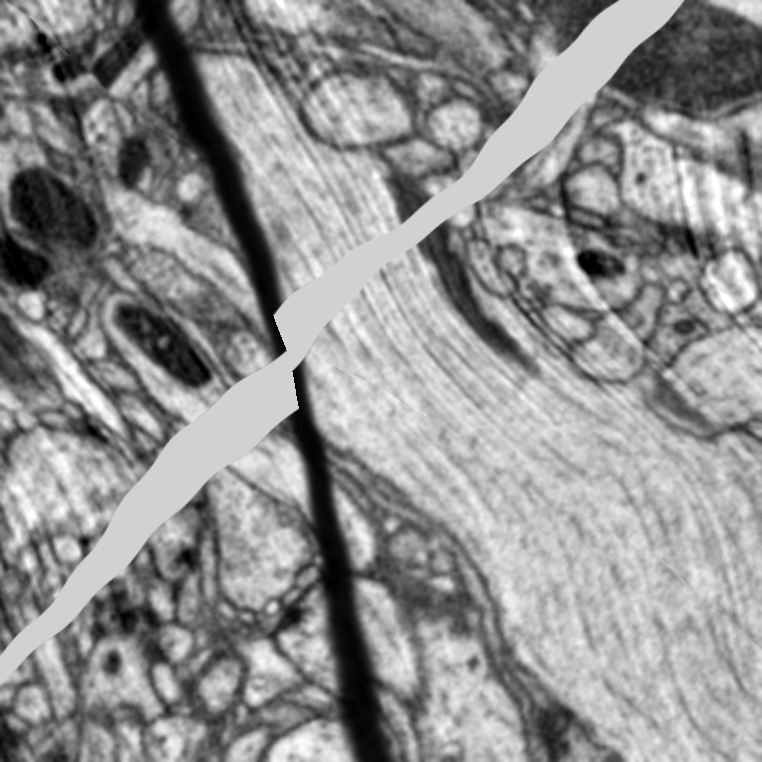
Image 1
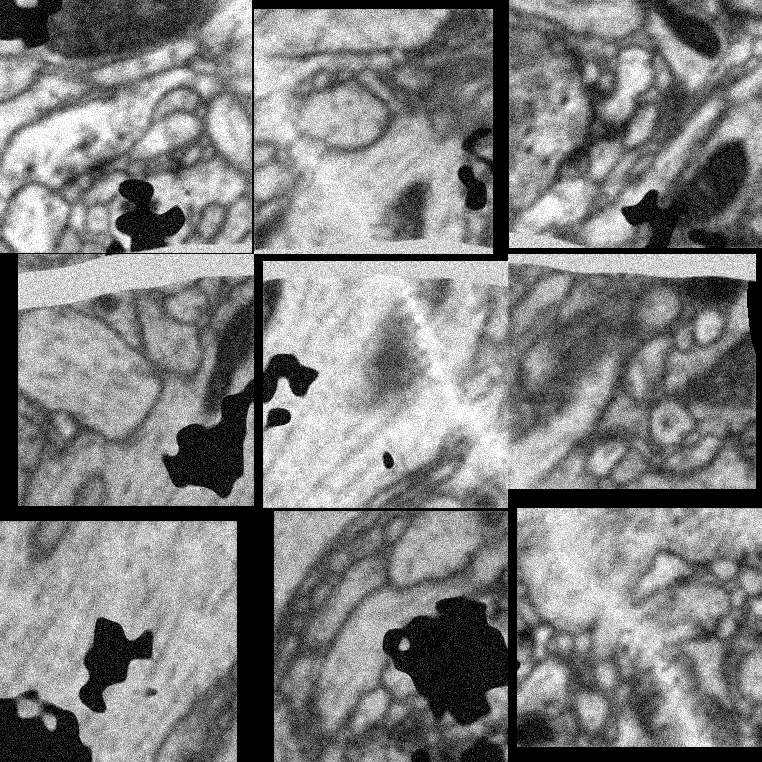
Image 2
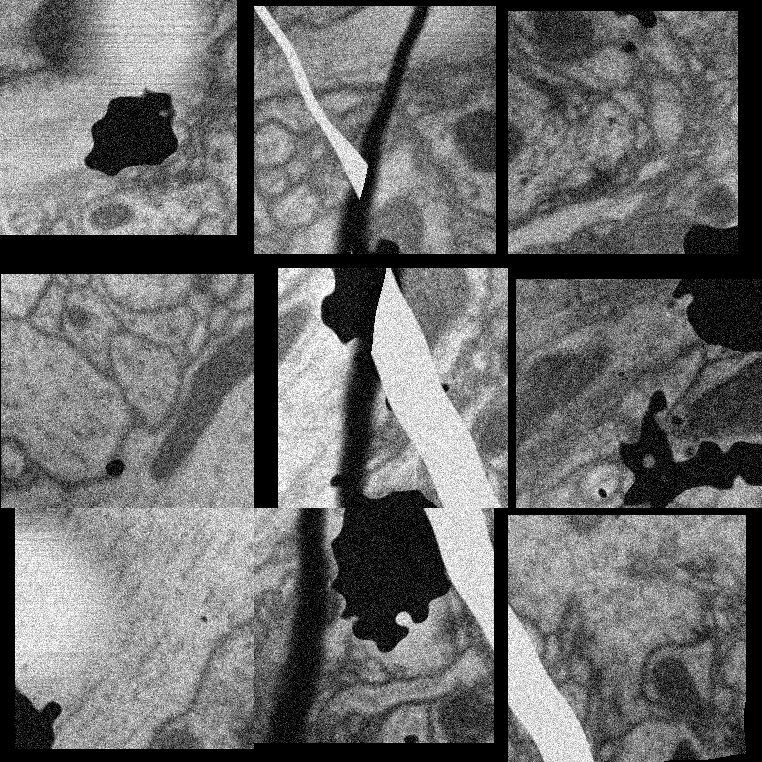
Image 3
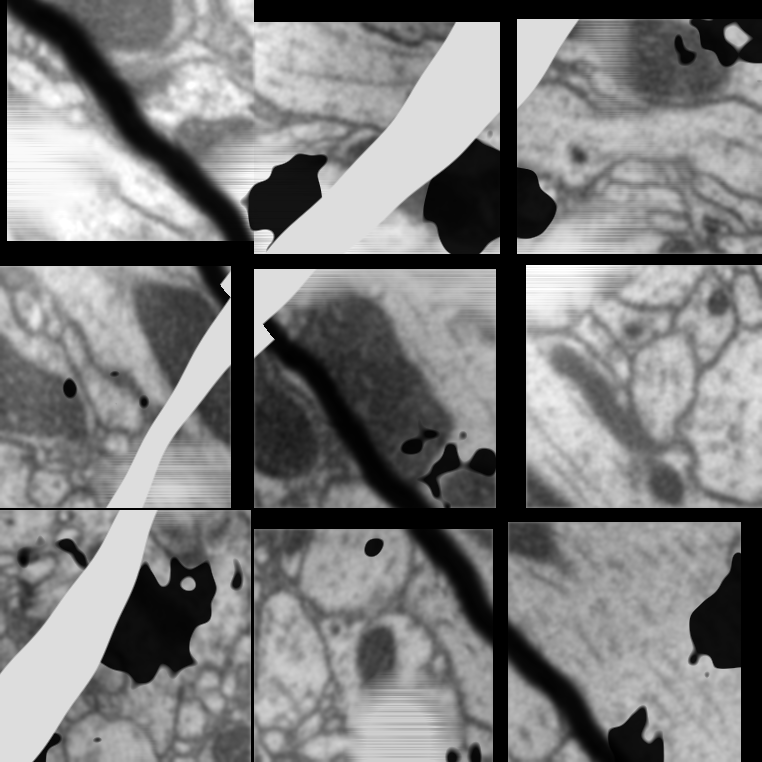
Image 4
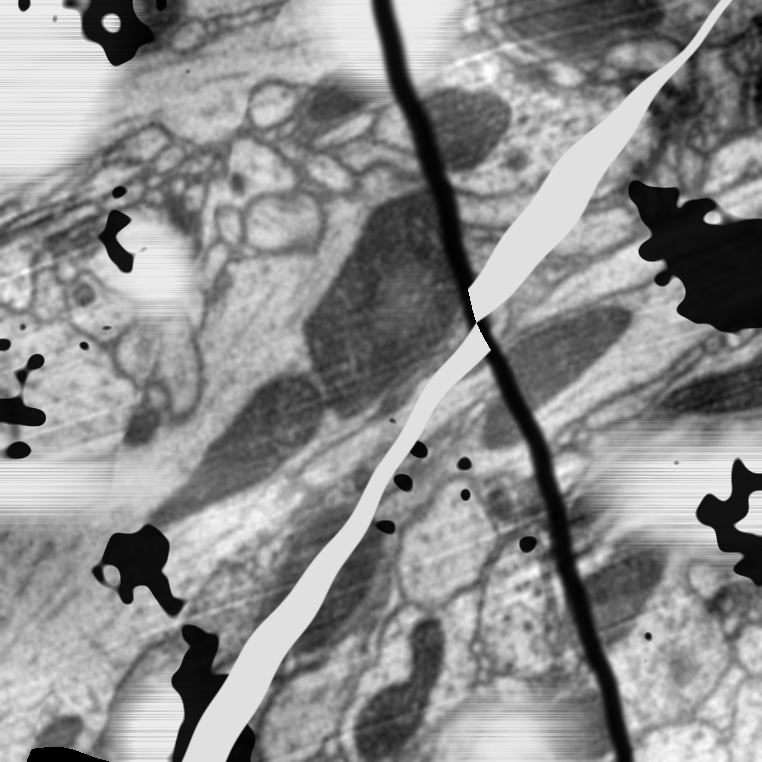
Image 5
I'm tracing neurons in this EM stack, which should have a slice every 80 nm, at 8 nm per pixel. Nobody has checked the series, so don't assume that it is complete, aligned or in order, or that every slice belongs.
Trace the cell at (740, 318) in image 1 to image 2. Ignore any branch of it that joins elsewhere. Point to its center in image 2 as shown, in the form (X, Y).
(26, 261)

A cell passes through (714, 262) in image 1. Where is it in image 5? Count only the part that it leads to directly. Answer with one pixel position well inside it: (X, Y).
(13, 276)

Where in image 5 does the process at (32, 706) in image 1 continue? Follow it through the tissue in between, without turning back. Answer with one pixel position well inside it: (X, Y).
(755, 648)

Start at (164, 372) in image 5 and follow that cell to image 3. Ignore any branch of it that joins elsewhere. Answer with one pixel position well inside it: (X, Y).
(152, 376)

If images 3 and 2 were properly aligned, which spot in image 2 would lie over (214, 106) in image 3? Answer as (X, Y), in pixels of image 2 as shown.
(228, 99)

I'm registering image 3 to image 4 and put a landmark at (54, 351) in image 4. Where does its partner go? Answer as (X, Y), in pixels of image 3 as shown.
(711, 370)

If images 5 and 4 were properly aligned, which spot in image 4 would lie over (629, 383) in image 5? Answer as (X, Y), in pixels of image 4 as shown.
(122, 383)

